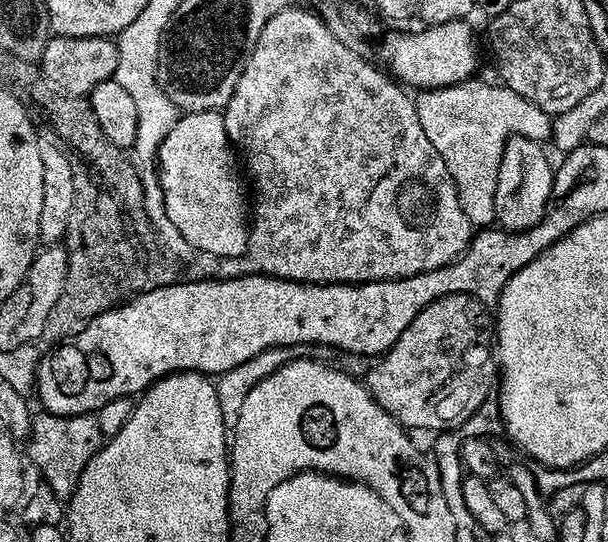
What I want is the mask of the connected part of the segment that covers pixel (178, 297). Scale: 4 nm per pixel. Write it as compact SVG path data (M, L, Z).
M546 220L539 226L526 232L508 232L505 230L485 231L489 232L483 233L482 236L480 233L474 239L469 251L456 264L449 264L445 268L441 268L438 272L425 272L422 276L413 276L409 280L386 280L380 284L319 285L298 284L291 280L278 280L276 276L256 274L257 276L245 276L242 280L201 280L198 284L180 284L180 282L174 282L165 288L148 292L145 296L138 296L136 300L121 305L121 307L116 308L113 312L103 314L95 322L91 322L91 326L87 326L77 337L63 343L65 345L58 352L51 354L49 352L44 357L40 372L37 375L36 395L41 395L41 404L45 407L42 409L50 416L88 416L99 413L102 408L105 408L109 403L113 403L121 397L140 397L142 394L148 392L157 381L165 380L169 376L175 376L178 372L199 372L203 376L220 378L226 372L230 372L247 362L251 362L251 358L259 358L259 354L270 352L272 348L288 350L288 348L297 348L300 344L322 344L325 348L341 348L337 350L340 350L342 353L350 352L351 354L372 356L374 358L384 357L397 348L397 343L403 336L403 332L415 322L420 312L431 306L436 300L447 298L448 295L471 295L488 302L496 301L501 293L504 292L505 287L511 282L511 278L515 278L515 274L519 274L528 264L538 260L548 248L552 248L557 243L556 238L553 237L553 224L548 224Z

